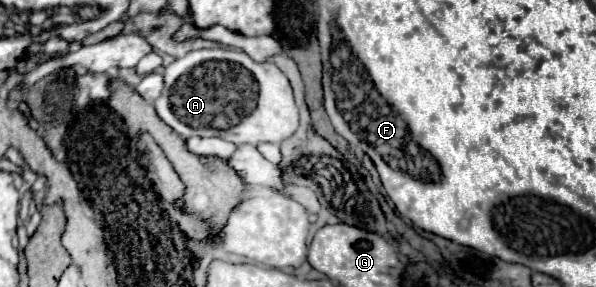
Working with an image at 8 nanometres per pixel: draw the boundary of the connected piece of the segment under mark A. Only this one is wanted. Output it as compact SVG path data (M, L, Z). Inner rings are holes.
M224 47L200 49L170 63L164 69L164 91L154 101L154 107L156 107L158 117L182 137L192 137L192 135L222 137L236 145L242 145L242 143L256 145L260 141L282 143L298 129L298 107L294 103L294 95L292 95L286 75L274 63L270 61L258 63L240 49L224 49ZM206 59L230 59L232 65L228 65L228 73L214 71L214 65L208 63Z

